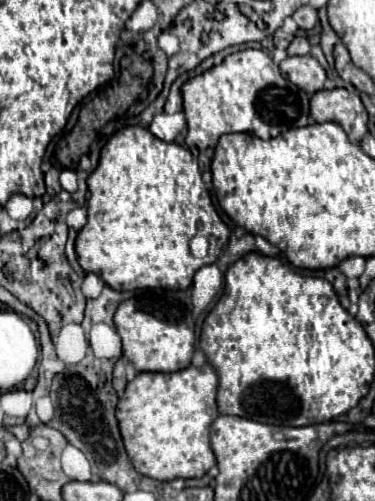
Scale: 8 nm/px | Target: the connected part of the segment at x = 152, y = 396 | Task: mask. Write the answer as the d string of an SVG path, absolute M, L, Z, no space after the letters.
M205 364L201 368L189 366L185 370L173 374L159 374L159 372L141 372L135 376L133 382L127 384L123 398L117 404L117 420L123 436L125 450L129 460L133 462L135 470L143 476L153 480L173 480L173 478L201 478L209 472L217 462L215 454L209 444L209 426L219 416L215 394L217 394L217 372Z

